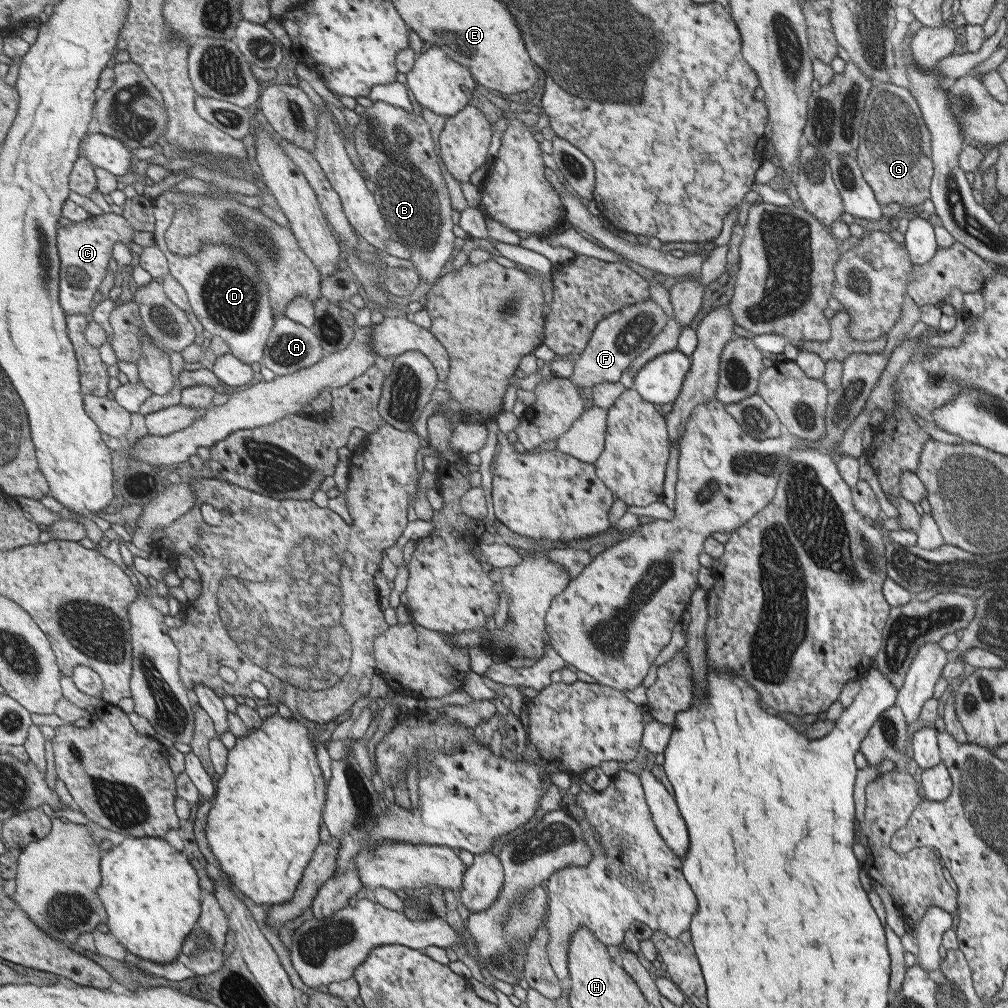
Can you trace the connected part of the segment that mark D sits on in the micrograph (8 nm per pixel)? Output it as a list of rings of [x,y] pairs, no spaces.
[[[167,189],[155,198],[154,214],[156,217],[156,229],[154,240],[160,249],[167,256],[169,266],[171,266],[171,275],[173,275],[185,288],[189,302],[193,306],[194,317],[199,329],[205,329],[212,335],[219,336],[231,350],[231,353],[239,360],[243,360],[245,364],[253,364],[253,362],[261,362],[264,358],[266,342],[269,341],[269,335],[275,327],[275,318],[273,314],[272,297],[269,296],[269,284],[266,276],[263,275],[263,269],[259,268],[259,264],[253,260],[251,254],[247,254],[245,250],[237,248],[237,246],[229,246],[229,244],[205,244],[201,252],[191,256],[181,256],[175,254],[169,246],[165,235],[169,225],[173,223],[173,218],[177,208],[183,208],[183,205],[188,202],[189,193],[178,190]]]

